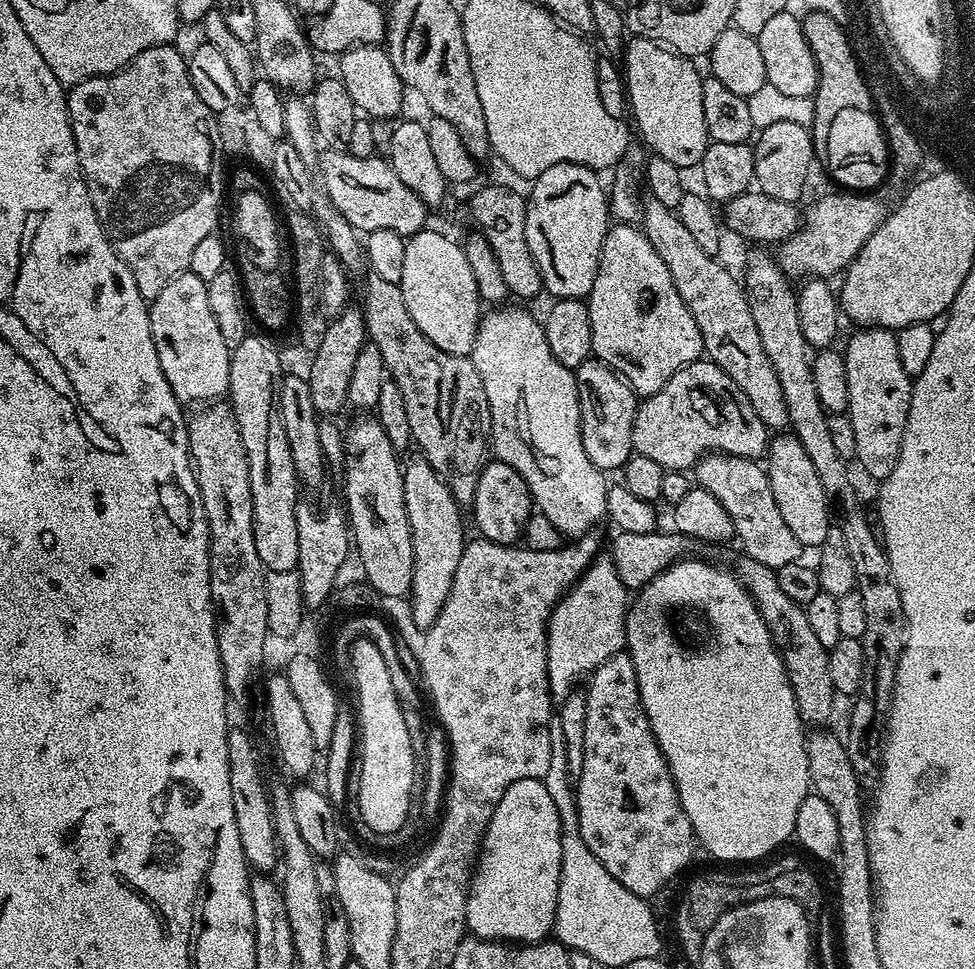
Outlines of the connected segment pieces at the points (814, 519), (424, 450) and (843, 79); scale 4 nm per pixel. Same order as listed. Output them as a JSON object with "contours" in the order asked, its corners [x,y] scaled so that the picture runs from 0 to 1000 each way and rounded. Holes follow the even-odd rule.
{"contours":[[[[800,448],[797,450],[800,451],[797,454],[795,451],[789,457],[786,467],[786,486],[790,506],[794,506],[794,518],[798,518],[798,526],[802,526],[802,536],[806,539],[806,543],[810,543],[814,555],[818,555],[821,562],[826,567],[840,567],[841,561],[847,559],[847,551],[851,544],[851,525],[847,506],[843,506],[843,497],[839,497],[839,485],[835,485],[835,477],[831,477],[831,469],[827,469],[827,464],[823,464],[823,456],[818,456],[816,449]]],[[[383,284],[376,288],[371,313],[376,350],[388,357],[395,385],[412,402],[426,461],[431,461],[430,470],[445,481],[468,517],[473,522],[483,521],[490,493],[503,474],[505,424],[498,415],[498,402],[494,402],[494,390],[490,390],[481,368],[449,361],[425,336],[408,293]]],[[[830,11],[828,15],[824,18],[823,21],[825,27],[825,34],[827,35],[827,43],[831,47],[831,52],[835,56],[835,64],[839,68],[839,85],[837,86],[837,97],[835,102],[832,104],[833,107],[833,128],[831,127],[831,135],[833,137],[833,156],[838,157],[840,153],[847,153],[845,156],[845,163],[842,165],[844,175],[850,178],[855,185],[858,186],[861,193],[866,196],[898,196],[898,193],[907,186],[907,181],[910,183],[913,178],[913,162],[911,160],[911,146],[908,144],[908,136],[904,129],[904,125],[901,123],[899,117],[895,115],[895,111],[890,108],[890,104],[896,101],[896,96],[890,92],[890,86],[887,83],[887,76],[882,68],[877,68],[874,65],[874,60],[870,55],[870,46],[866,41],[866,33],[868,32],[867,26],[863,24],[861,20],[852,18],[851,14]],[[862,111],[889,111],[892,116],[888,118],[887,116],[877,116],[877,115],[866,115],[862,116]],[[857,116],[862,116],[862,120],[857,120]],[[853,120],[857,120],[857,124],[853,127],[853,138],[852,144],[849,144],[849,124],[853,124]],[[845,144],[849,144],[849,150],[845,150]]]]}

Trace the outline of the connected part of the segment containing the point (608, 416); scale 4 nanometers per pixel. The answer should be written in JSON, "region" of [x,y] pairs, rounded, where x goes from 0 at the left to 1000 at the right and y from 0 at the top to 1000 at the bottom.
{"region":[[[604,369],[589,381],[593,398],[593,415],[595,416],[595,443],[597,444],[597,461],[605,472],[605,477],[613,481],[616,487],[627,489],[628,486],[639,484],[640,479],[649,471],[648,449],[650,448],[650,427],[654,410],[647,398],[637,390],[625,376],[616,372]]]}

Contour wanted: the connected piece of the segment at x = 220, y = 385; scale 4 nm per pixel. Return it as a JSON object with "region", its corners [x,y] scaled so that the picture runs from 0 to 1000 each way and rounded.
{"region":[[[194,280],[183,283],[170,291],[166,303],[154,312],[152,323],[166,386],[186,418],[209,419],[225,414],[229,410],[226,408],[234,405],[236,360],[228,353],[224,332],[219,332],[212,289]]]}

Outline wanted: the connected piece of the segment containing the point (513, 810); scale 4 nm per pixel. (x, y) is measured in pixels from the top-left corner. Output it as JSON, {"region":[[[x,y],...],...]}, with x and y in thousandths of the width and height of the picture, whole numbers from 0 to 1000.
{"region":[[[535,803],[535,807],[527,807],[527,811],[523,811],[523,815],[515,819],[515,828],[507,832],[507,840],[496,858],[496,867],[492,871],[490,886],[480,914],[476,948],[479,961],[489,970],[553,974],[570,956],[575,898],[576,861],[572,836],[568,833],[568,827],[557,805]]]}

